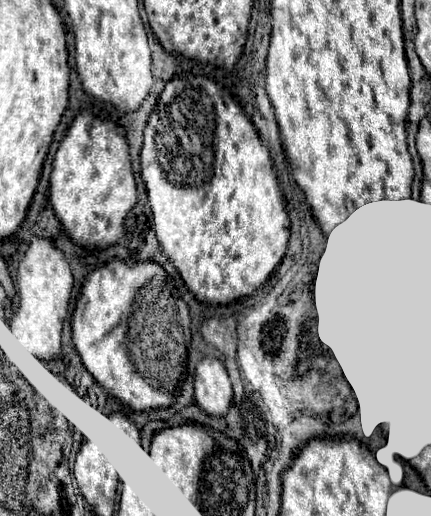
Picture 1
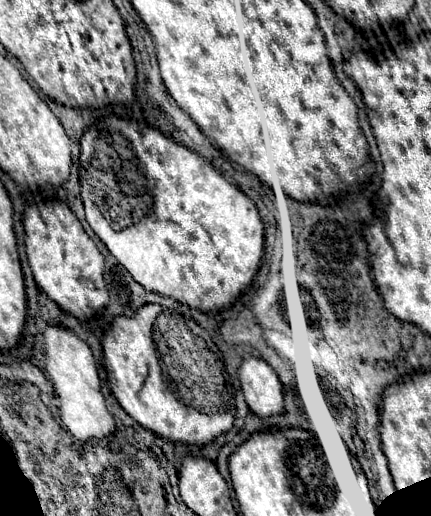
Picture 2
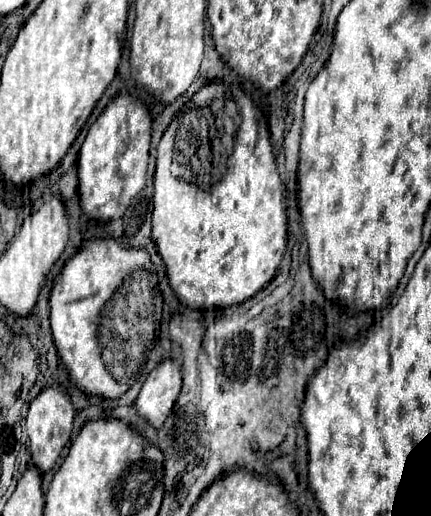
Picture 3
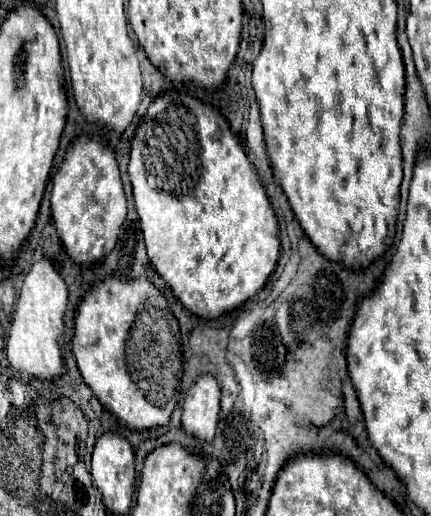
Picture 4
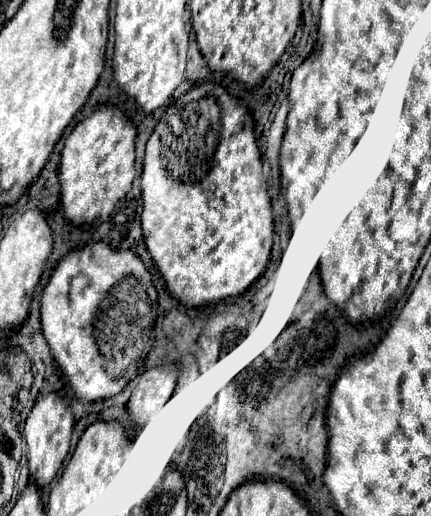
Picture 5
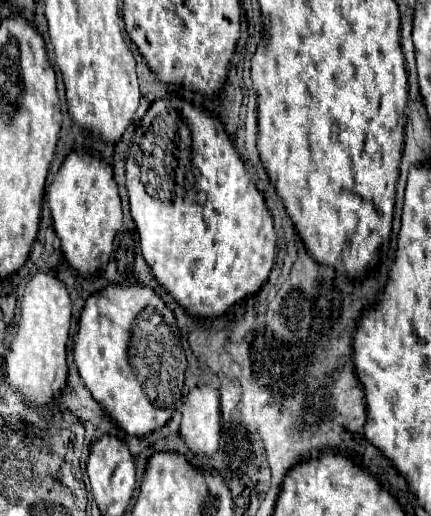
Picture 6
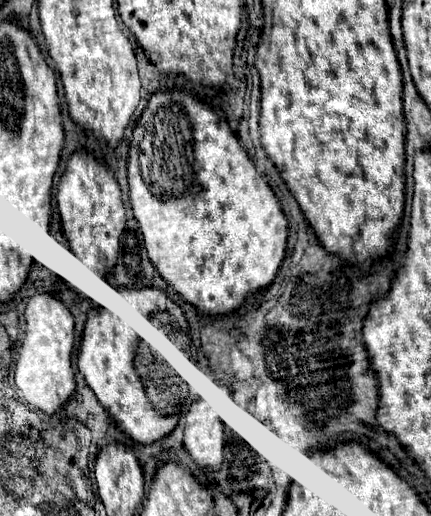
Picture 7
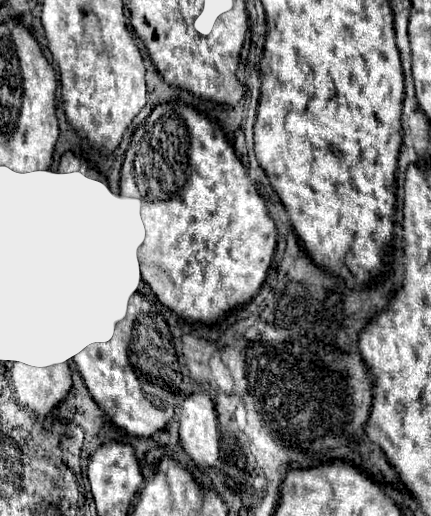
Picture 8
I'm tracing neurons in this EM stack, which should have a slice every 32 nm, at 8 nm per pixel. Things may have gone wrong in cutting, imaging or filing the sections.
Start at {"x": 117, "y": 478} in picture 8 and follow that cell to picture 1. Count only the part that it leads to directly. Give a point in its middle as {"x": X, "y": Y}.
{"x": 97, "y": 472}

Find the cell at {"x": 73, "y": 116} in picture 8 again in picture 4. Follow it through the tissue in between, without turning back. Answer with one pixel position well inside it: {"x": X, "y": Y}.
{"x": 107, "y": 78}

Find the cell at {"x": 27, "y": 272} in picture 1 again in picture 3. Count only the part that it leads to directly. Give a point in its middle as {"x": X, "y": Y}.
{"x": 17, "y": 279}

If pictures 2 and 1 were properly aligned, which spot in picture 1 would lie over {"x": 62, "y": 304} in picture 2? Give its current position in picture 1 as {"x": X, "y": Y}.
{"x": 65, "y": 228}

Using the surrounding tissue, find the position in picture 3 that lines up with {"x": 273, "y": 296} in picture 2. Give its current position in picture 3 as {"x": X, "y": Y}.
{"x": 234, "y": 330}

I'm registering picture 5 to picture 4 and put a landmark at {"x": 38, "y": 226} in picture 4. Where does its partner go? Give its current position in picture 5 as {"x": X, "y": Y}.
{"x": 45, "y": 169}

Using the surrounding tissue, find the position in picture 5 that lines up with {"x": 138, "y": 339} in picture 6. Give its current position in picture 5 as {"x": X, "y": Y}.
{"x": 111, "y": 306}

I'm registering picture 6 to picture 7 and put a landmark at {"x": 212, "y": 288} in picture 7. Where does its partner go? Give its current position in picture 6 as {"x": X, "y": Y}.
{"x": 202, "y": 293}

